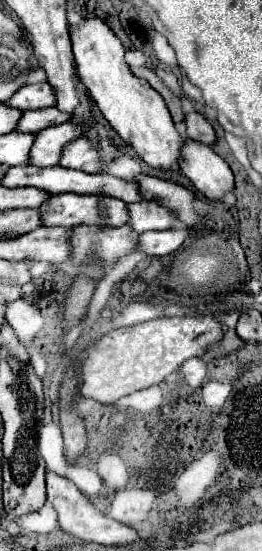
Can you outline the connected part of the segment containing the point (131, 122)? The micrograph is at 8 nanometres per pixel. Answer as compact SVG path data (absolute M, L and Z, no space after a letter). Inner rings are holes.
M92 17L84 19L80 25L70 25L70 39L78 79L122 141L132 145L150 167L170 169L176 165L184 139L174 129L164 99L126 65L124 47L114 31L102 19Z

